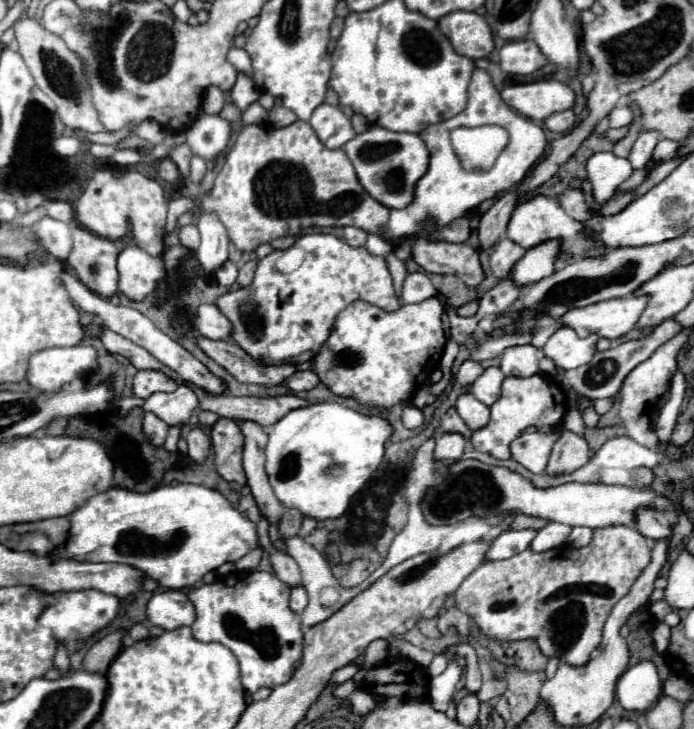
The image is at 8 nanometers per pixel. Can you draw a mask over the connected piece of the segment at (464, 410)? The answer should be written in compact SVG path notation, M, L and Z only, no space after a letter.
M471 394L459 396L455 402L455 410L471 430L479 430L489 424L489 408L475 400L475 396Z

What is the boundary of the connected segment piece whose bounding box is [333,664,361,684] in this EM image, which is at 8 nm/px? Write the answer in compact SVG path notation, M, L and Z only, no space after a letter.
M349 664L347 668L341 668L339 672L335 672L335 676L333 676L333 684L343 684L343 682L347 682L347 680L351 680L357 672L359 672L359 664Z

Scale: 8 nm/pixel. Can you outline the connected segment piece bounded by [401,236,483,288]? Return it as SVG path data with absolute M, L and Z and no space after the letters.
M401 238L411 242L413 260L431 274L455 274L469 288L475 288L483 280L483 270L479 264L479 254L467 244L439 242L427 238Z

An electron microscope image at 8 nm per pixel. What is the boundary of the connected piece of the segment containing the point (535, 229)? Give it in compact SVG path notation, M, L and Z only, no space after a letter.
M537 194L525 200L523 204L517 204L509 220L509 226L507 226L507 238L511 238L523 248L531 248L531 244L539 244L539 240L547 240L547 236L563 236L563 248L567 248L567 256L563 256L563 260L573 258L573 256L589 256L589 252L593 250L605 252L605 248L591 248L591 240L583 236L581 222L569 218L555 198Z

